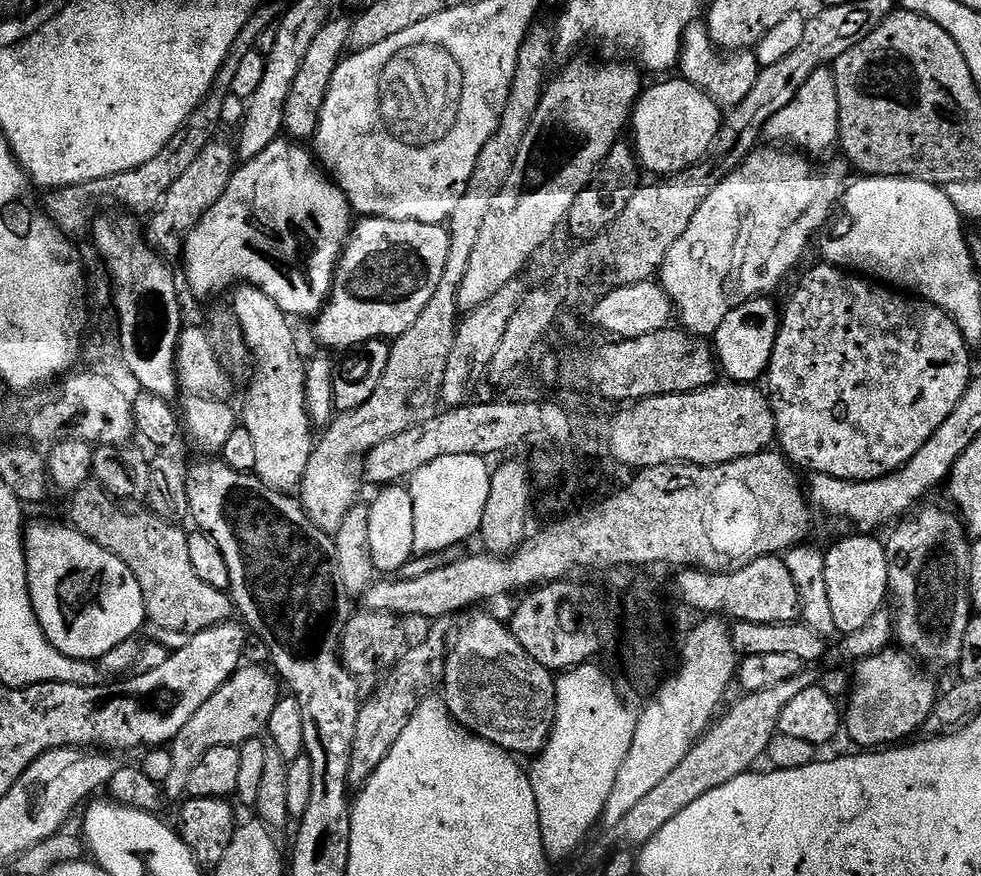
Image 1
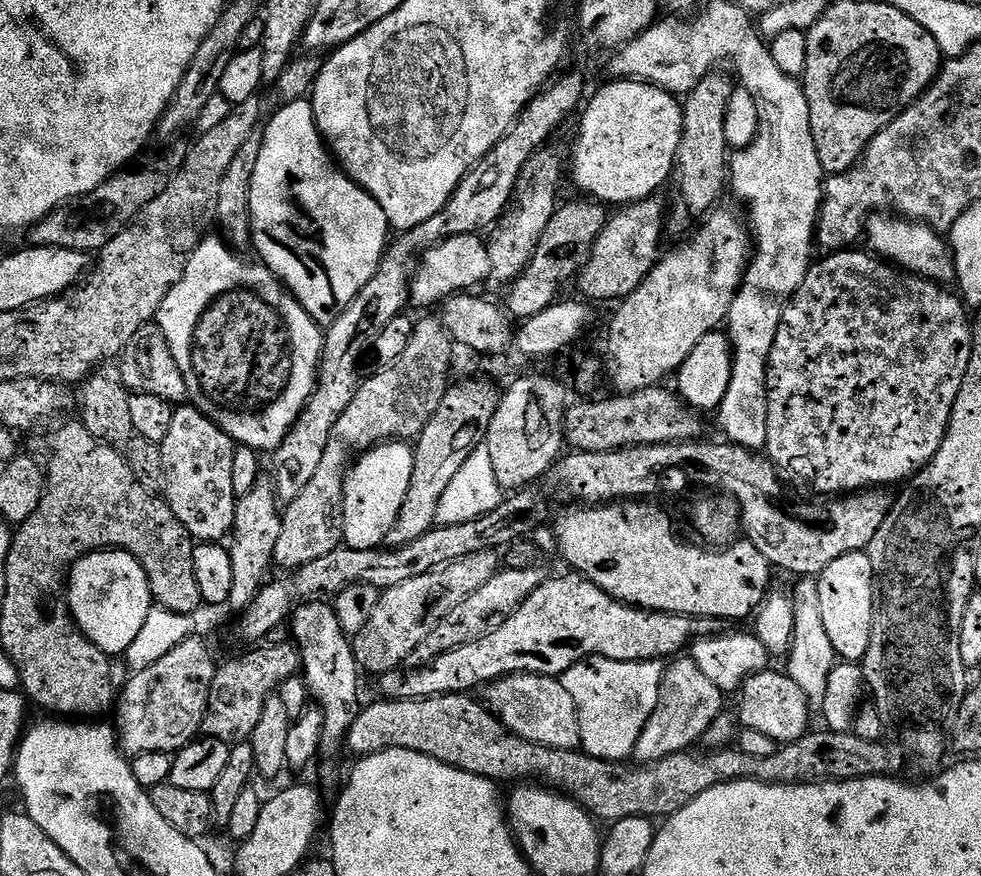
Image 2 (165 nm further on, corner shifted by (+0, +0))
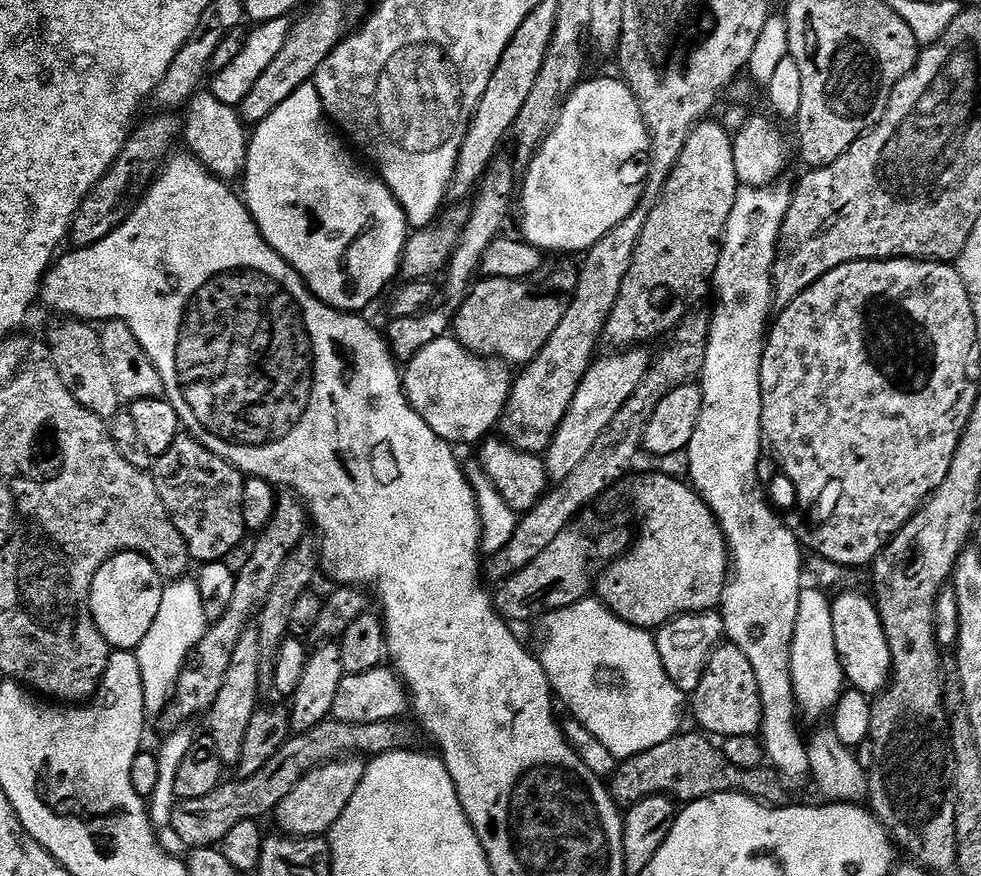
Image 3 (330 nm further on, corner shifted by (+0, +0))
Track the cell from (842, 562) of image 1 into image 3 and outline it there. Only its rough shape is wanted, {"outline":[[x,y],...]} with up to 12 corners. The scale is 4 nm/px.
{"outline":[[832,600],[834,646],[845,681],[875,697],[892,674],[875,603]]}

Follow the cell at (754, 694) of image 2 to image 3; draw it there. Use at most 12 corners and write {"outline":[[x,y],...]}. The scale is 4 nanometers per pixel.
{"outline":[[736,644],[712,651],[690,712],[712,738],[756,736],[762,698]]}

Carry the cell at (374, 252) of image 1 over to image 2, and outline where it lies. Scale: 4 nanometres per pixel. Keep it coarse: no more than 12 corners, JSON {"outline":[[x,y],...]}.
{"outline":[[462,234],[429,248],[410,300],[428,308],[476,290],[490,274],[488,245]]}

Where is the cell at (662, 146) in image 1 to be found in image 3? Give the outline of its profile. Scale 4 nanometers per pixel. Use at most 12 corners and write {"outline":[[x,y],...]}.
{"outline":[[585,79],[523,169],[519,235],[587,253],[644,196],[648,127]]}

